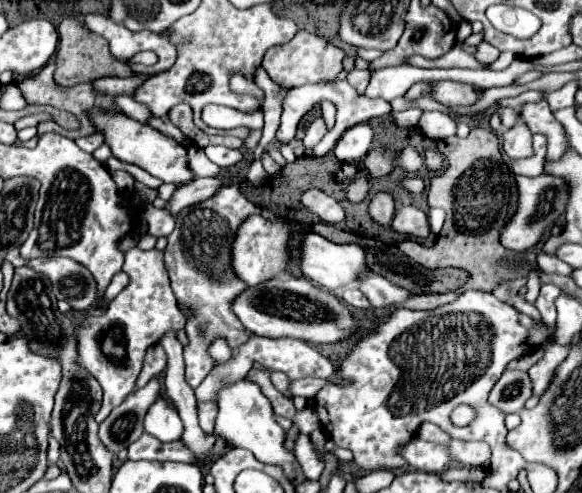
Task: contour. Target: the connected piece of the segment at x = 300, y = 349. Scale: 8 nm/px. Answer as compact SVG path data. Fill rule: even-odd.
M253 335L245 345L241 345L235 351L233 361L227 361L227 365L219 365L214 367L207 375L204 381L194 390L195 397L198 402L216 401L219 389L223 385L231 385L231 381L239 381L247 375L247 371L251 369L253 363L259 363L261 367L267 367L271 371L283 371L291 380L301 379L301 377L315 377L319 379L327 379L335 373L331 361L327 357L323 357L317 349L313 349L311 345L299 341L299 339L291 339L291 337L283 337L283 339L269 339L269 337L259 337Z

